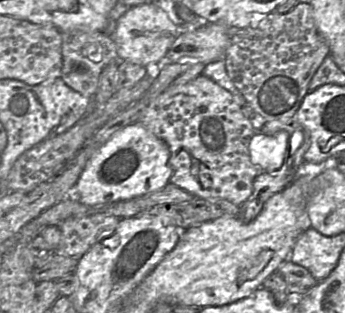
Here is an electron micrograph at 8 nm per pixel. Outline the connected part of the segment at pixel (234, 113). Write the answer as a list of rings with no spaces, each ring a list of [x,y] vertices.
[[[204,75],[160,94],[145,108],[138,122],[168,145],[169,163],[173,171],[170,183],[189,192],[194,198],[224,199],[239,207],[251,196],[253,182],[258,175],[274,172],[281,167],[289,138],[286,131],[265,134],[261,129],[254,128],[231,93]]]

